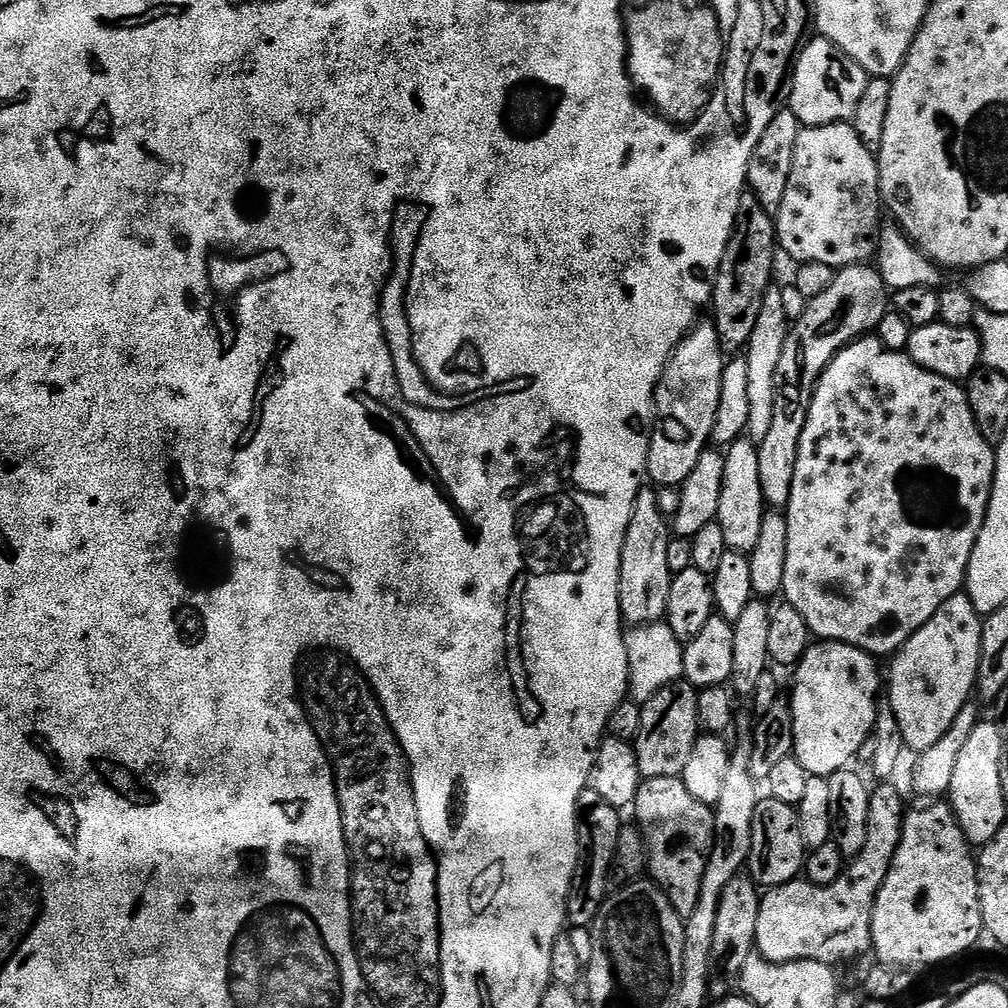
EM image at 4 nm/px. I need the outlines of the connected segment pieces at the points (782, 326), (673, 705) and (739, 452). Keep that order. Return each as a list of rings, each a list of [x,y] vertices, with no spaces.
[[[769,287],[764,296],[762,310],[758,314],[758,322],[754,325],[754,334],[750,334],[750,342],[742,356],[746,362],[746,375],[750,378],[750,418],[747,435],[756,442],[766,438],[767,432],[770,431],[770,418],[774,418],[778,362],[782,359],[782,346],[786,346],[789,327],[790,322],[786,318],[786,309],[782,306],[780,288]]]
[[[681,678],[666,686],[647,700],[640,709],[642,726],[634,741],[638,770],[644,780],[650,778],[683,777],[686,762],[690,762],[690,750],[694,750],[696,739],[702,734],[698,718],[700,693],[693,684]]]
[[[741,438],[727,445],[724,452],[724,477],[722,478],[722,498],[718,502],[715,523],[722,526],[726,546],[733,552],[750,554],[758,546],[762,531],[762,518],[766,511],[762,494],[762,478],[758,478],[759,447],[751,439]]]

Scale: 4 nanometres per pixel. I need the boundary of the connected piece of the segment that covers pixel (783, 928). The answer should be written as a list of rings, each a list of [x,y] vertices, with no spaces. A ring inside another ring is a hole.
[[[880,782],[871,789],[870,822],[866,846],[847,865],[846,875],[835,880],[830,886],[823,888],[817,884],[809,884],[807,879],[797,878],[791,884],[781,888],[770,888],[763,893],[758,910],[758,930],[756,931],[755,951],[771,964],[785,964],[795,960],[813,960],[833,966],[839,965],[839,960],[852,960],[855,956],[866,953],[872,946],[872,911],[876,905],[876,895],[886,882],[886,874],[892,865],[894,854],[900,845],[906,807],[895,783]]]

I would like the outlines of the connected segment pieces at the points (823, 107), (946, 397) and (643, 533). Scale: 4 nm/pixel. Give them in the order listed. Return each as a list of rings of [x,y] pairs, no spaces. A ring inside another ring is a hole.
[[[823,38],[815,39],[809,39],[796,57],[787,107],[800,119],[801,125],[810,128],[851,121],[870,77],[862,66],[858,66],[858,62],[854,62],[838,46]]]
[[[875,334],[861,336],[860,339],[853,340],[852,343],[845,346],[844,349],[829,362],[826,366],[826,370],[820,375],[820,381],[816,383],[816,392],[812,396],[812,405],[808,407],[806,426],[802,430],[800,441],[798,442],[798,454],[794,462],[794,482],[790,486],[790,502],[786,509],[786,515],[788,517],[788,541],[786,542],[786,570],[784,571],[784,587],[782,589],[783,599],[790,606],[794,606],[794,610],[798,610],[798,614],[802,614],[802,618],[806,618],[806,626],[812,631],[813,637],[819,638],[821,641],[836,640],[839,644],[849,644],[855,648],[862,649],[862,651],[876,658],[888,655],[888,657],[891,657],[893,654],[900,651],[902,645],[905,644],[919,628],[926,626],[926,622],[930,622],[930,618],[934,618],[934,614],[938,614],[938,610],[946,601],[961,595],[962,589],[965,587],[964,579],[968,573],[970,554],[974,550],[974,542],[978,542],[978,534],[982,530],[982,522],[988,513],[988,503],[990,502],[995,473],[996,454],[993,445],[988,444],[986,438],[982,438],[982,434],[974,422],[974,414],[970,410],[967,391],[965,391],[957,381],[947,380],[938,374],[934,374],[930,370],[926,370],[922,366],[918,366],[918,362],[914,362],[908,357],[907,351],[890,352],[886,346],[882,346],[882,342]]]
[[[651,487],[641,488],[634,502],[634,514],[630,514],[630,526],[626,530],[626,538],[622,546],[622,562],[620,563],[620,614],[629,625],[659,624],[665,619],[672,585],[672,571],[666,566],[666,550],[670,539],[670,520],[660,509],[660,500],[651,492]]]

